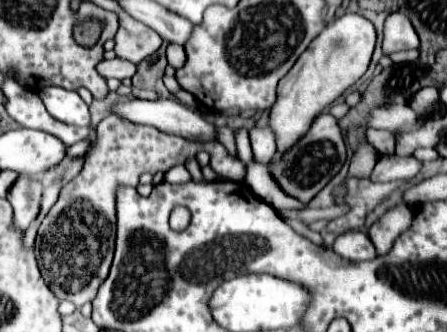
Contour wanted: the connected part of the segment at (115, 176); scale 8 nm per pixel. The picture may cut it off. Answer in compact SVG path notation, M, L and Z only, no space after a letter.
M106 117L96 126L96 130L96 147L85 154L82 175L62 187L58 201L52 205L50 213L38 229L34 249L42 277L48 283L50 291L58 299L72 301L78 309L96 297L98 287L108 277L112 265L116 237L114 187L136 187L140 173L168 171L170 167L184 163L186 157L192 157L198 151L210 153L210 165L222 179L244 181L246 177L244 163L232 157L218 141L192 141L180 135L158 131L156 127L118 121L118 117Z

